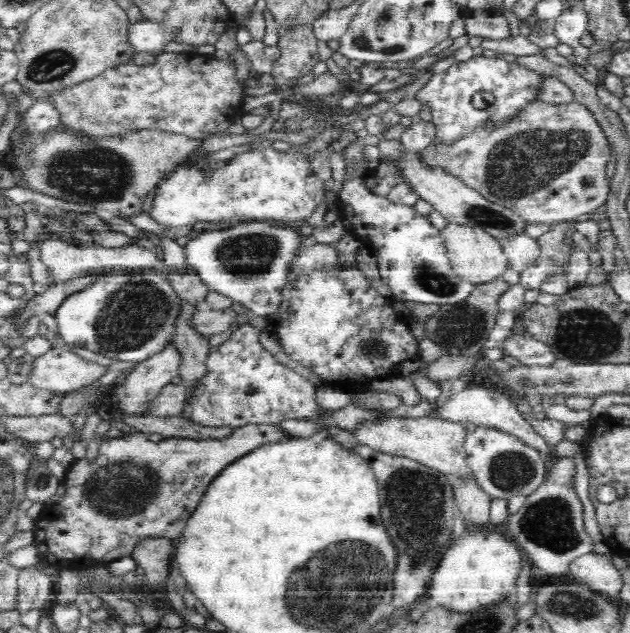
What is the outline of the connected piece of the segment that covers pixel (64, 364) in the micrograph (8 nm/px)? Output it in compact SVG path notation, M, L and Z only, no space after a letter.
M52 347L45 355L36 357L31 383L55 393L75 391L105 377L109 366L87 361L84 356L67 348Z

